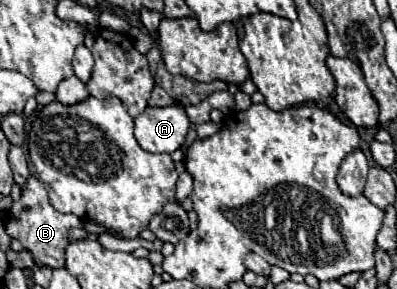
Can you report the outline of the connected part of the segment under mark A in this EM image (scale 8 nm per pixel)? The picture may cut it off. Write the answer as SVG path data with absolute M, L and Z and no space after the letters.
M147 107L135 119L135 139L149 153L173 153L185 145L191 129L183 107Z

